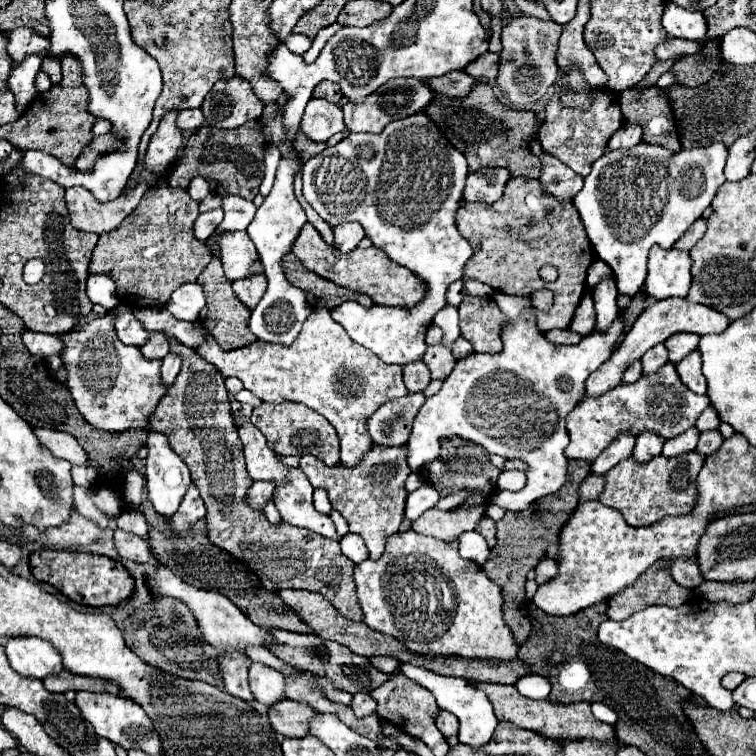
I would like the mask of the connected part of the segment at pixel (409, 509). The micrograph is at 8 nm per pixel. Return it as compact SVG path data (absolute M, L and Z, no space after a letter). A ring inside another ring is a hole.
M423 484L419 490L411 492L407 496L407 506L405 506L405 518L407 520L417 520L425 510L433 508L439 500L439 492L431 484Z

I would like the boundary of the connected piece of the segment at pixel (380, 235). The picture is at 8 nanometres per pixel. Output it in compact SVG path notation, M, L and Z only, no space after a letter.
M423 112L391 122L381 134L349 134L335 146L325 148L303 164L303 196L329 226L359 222L365 234L373 240L375 248L383 250L393 262L409 268L415 276L419 276L421 282L427 284L427 296L423 296L423 302L415 304L413 308L381 304L365 308L359 306L358 302L347 301L330 311L332 318L345 328L345 332L355 342L375 352L385 364L405 366L423 358L427 350L427 326L445 306L447 286L463 278L463 266L471 258L473 248L459 234L455 226L455 212L463 202L467 174L469 168L465 156L455 146L451 146L451 142L447 142L447 138L443 138L435 126L431 126L431 118L427 118Z

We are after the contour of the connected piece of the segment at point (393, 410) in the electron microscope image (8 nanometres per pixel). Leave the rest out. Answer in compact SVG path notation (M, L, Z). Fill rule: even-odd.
M423 392L407 394L379 406L367 420L373 444L381 446L403 446L409 438L413 418L425 402Z

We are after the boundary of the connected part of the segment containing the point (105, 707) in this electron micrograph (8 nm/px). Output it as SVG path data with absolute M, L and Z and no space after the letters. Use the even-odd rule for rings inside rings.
M77 692L75 706L87 722L91 722L97 736L103 736L115 744L121 744L125 750L141 748L147 754L161 754L159 736L153 732L153 724L145 710L135 704L133 700L119 696L119 694L91 694L91 692Z

